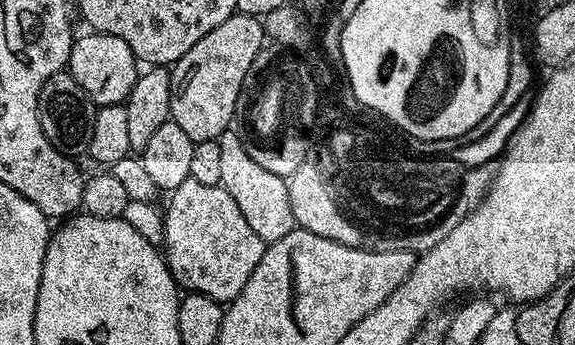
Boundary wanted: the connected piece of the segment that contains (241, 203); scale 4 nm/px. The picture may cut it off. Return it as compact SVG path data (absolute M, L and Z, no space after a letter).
M229 130L220 136L220 169L222 178L220 187L234 198L238 210L242 210L242 218L250 225L250 230L262 238L265 245L278 242L278 238L286 238L293 228L297 227L294 218L294 210L290 210L290 194L288 193L288 181L280 174L270 174L263 166L258 166L250 154L246 154L246 146L238 138L235 130Z

